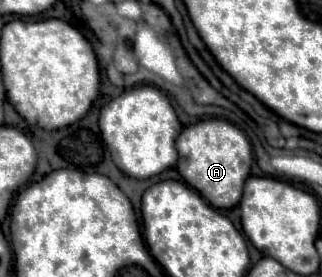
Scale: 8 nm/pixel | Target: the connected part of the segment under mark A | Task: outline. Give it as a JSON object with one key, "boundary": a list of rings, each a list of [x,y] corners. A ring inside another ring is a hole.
{"boundary":[[[203,119],[181,131],[177,137],[177,171],[215,209],[231,209],[243,195],[245,179],[251,173],[251,145],[247,137],[225,119]]]}

